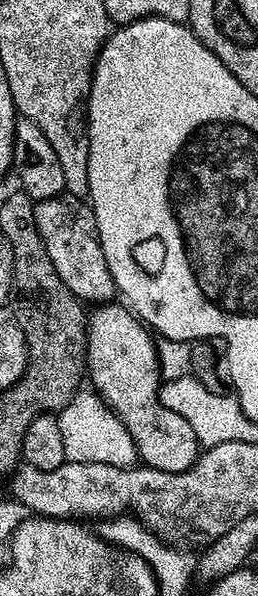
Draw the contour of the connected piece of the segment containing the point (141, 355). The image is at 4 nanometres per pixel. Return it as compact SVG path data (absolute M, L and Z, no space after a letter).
M113 304L98 305L95 309L97 311L94 314L92 311L87 318L85 364L88 381L89 378L93 381L92 389L113 413L121 417L121 422L131 432L133 442L137 445L138 457L144 465L153 467L157 471L172 474L184 473L196 465L197 456L201 452L201 445L195 436L195 430L187 420L184 420L183 416L166 411L160 404L160 385L163 377L159 369L156 341L148 327L128 305L111 305Z

